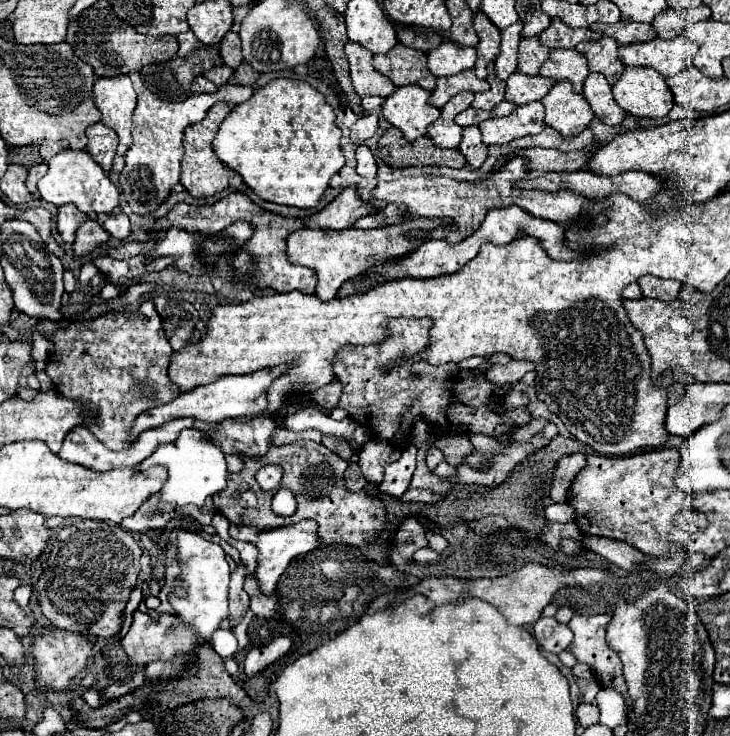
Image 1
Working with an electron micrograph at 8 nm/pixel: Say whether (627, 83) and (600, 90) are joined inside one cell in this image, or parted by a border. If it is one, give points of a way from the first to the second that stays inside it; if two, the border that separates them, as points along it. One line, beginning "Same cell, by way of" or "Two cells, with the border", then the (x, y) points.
Two cells, with the border (612, 86), (613, 97), (615, 98), (615, 101), (619, 104), (619, 107), (622, 107), (626, 111), (626, 114)

